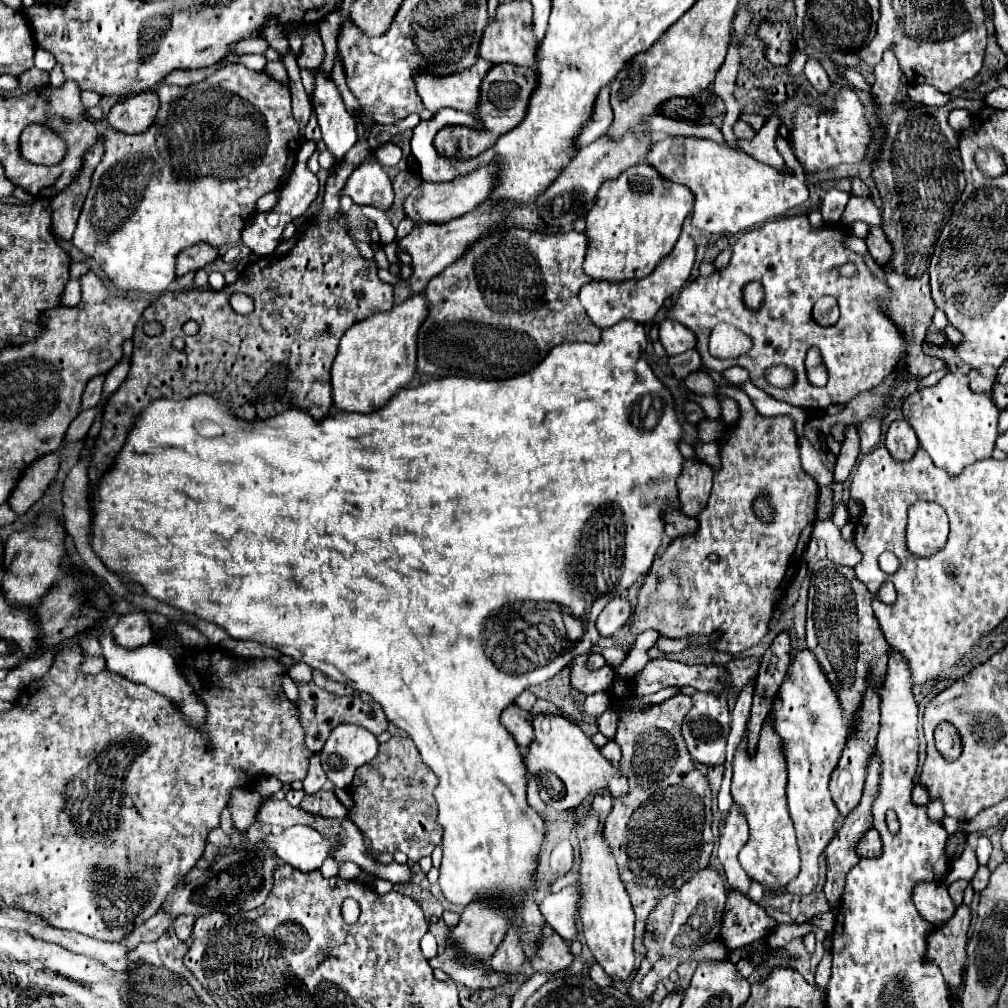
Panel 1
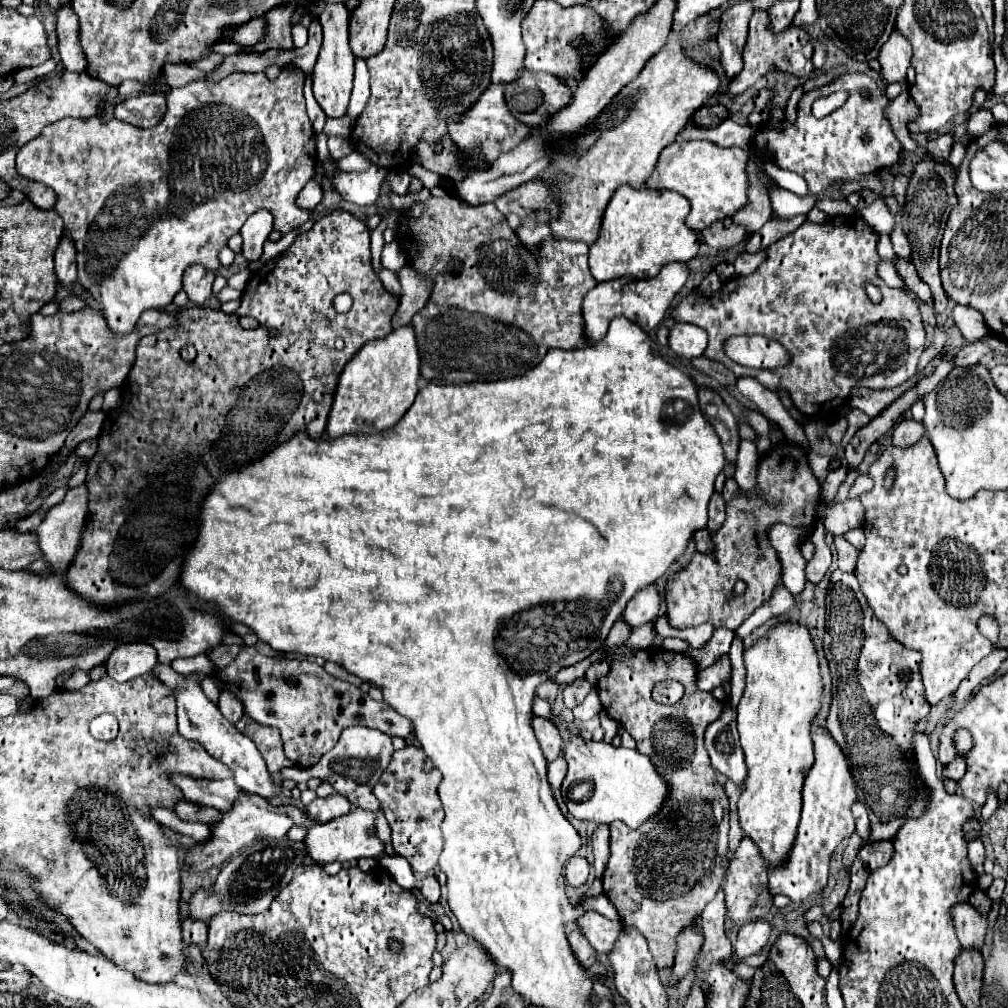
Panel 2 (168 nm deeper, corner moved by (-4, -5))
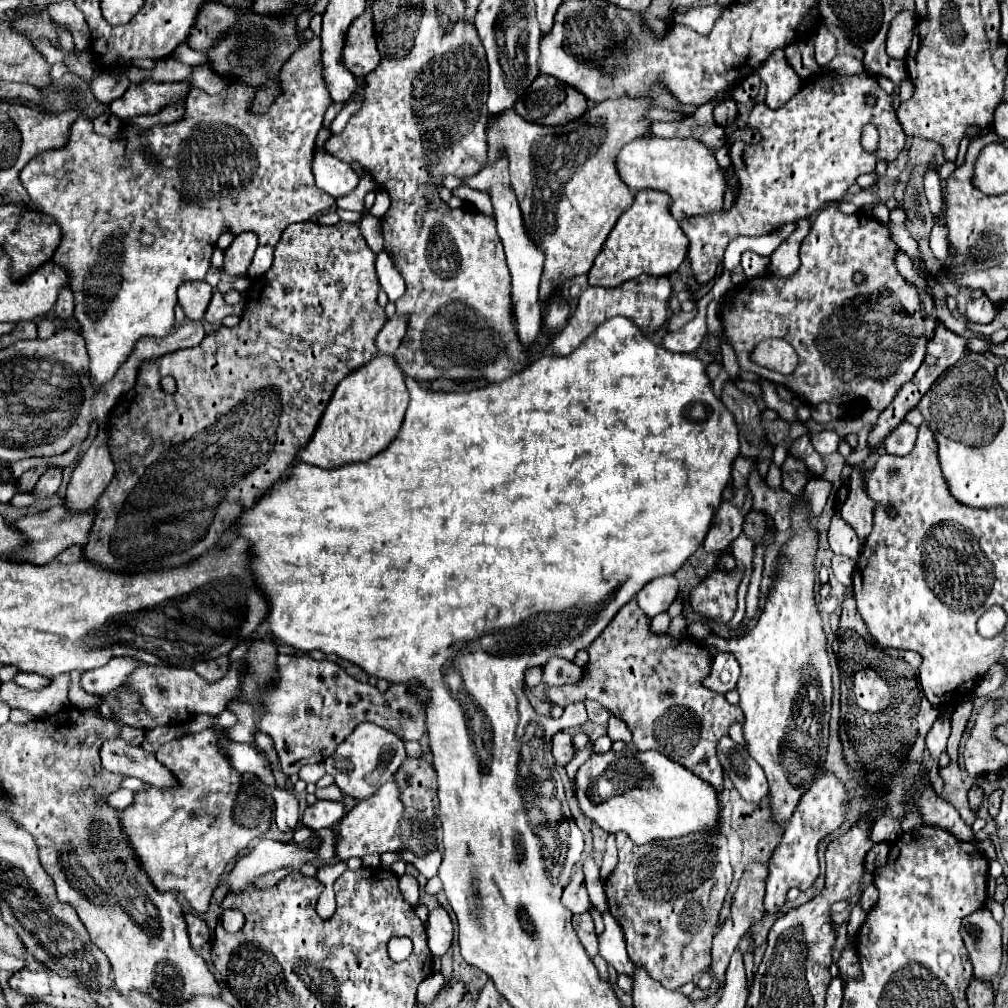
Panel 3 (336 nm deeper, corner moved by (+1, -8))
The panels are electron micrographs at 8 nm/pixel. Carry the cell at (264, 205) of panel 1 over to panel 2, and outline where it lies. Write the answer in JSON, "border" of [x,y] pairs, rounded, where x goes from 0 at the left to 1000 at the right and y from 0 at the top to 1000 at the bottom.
{"border":[[[256,208],[250,212],[240,224],[240,254],[248,258],[256,258],[260,254],[262,240],[270,230],[270,212],[266,208]]]}

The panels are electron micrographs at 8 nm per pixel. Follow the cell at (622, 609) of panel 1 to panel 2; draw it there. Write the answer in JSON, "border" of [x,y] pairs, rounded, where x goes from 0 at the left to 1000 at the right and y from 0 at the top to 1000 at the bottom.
{"border":[[[643,581],[639,585],[635,585],[621,601],[619,605],[619,615],[629,623],[629,621],[637,621],[641,617],[647,617],[653,613],[655,607],[655,585],[653,581]]]}

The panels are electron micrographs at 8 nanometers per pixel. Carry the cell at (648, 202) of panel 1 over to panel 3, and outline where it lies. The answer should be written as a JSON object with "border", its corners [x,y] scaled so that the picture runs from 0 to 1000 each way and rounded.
{"border":[[[638,188],[630,193],[628,203],[612,217],[596,251],[592,253],[586,269],[584,283],[612,285],[638,271],[642,273],[666,273],[680,259],[684,249],[684,237],[676,223],[666,215],[664,193],[648,188]]]}

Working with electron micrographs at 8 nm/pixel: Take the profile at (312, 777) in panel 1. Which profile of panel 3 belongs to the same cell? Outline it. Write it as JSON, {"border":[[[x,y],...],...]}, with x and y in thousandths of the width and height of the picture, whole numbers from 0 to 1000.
{"border":[[[326,779],[322,783],[314,783],[313,789],[314,789],[314,793],[328,793],[328,795],[336,795],[338,793],[338,785],[336,785],[334,779]]]}

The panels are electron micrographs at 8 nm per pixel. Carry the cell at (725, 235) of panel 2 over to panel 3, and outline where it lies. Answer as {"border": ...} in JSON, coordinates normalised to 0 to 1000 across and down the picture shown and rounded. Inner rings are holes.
{"border":[[[822,68],[803,78],[797,88],[775,108],[763,108],[751,102],[741,124],[753,128],[755,140],[741,144],[729,140],[723,148],[729,174],[733,178],[733,193],[723,209],[693,213],[676,221],[684,235],[684,259],[693,281],[703,281],[717,259],[719,245],[733,233],[753,235],[765,231],[777,221],[803,215],[820,199],[834,199],[836,191],[854,172],[864,172],[870,158],[888,160],[898,146],[898,132],[890,120],[884,96],[870,84],[868,76],[846,74],[828,78]],[[858,92],[870,96],[870,104],[858,104]],[[866,122],[872,128],[872,150],[862,154],[854,148],[854,126]]]}

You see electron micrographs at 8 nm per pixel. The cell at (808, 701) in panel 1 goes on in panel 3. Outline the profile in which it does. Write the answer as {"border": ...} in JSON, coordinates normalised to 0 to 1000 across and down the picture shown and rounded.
{"border":[[[816,765],[813,773],[809,773],[807,779],[799,785],[787,811],[779,816],[777,832],[767,844],[763,854],[763,870],[761,870],[761,884],[759,884],[761,906],[773,904],[773,900],[779,896],[781,882],[791,880],[793,884],[801,884],[809,876],[813,868],[813,854],[811,854],[813,834],[828,826],[838,816],[838,805],[840,805],[838,791],[840,791],[838,779],[826,765]]]}

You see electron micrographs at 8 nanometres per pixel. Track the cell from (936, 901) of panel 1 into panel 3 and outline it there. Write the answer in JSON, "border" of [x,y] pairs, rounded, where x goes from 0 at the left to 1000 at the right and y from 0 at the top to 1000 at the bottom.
{"border":[[[971,902],[953,914],[953,928],[965,955],[965,967],[983,973],[993,959],[993,920],[979,902]]]}

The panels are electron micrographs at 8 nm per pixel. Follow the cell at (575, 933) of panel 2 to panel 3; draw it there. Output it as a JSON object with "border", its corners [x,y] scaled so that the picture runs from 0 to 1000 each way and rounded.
{"border":[[[584,906],[568,908],[568,922],[570,922],[576,938],[580,939],[582,947],[588,951],[592,947],[592,928],[590,928],[590,920],[588,920],[586,908]]]}

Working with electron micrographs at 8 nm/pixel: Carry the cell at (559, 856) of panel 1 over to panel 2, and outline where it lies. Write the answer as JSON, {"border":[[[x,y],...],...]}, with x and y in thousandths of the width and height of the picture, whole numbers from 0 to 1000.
{"border":[[[569,849],[563,857],[562,857],[562,873],[565,879],[569,881],[575,881],[579,879],[579,875],[583,873],[583,867],[585,867],[585,857],[581,851],[577,849]]]}

